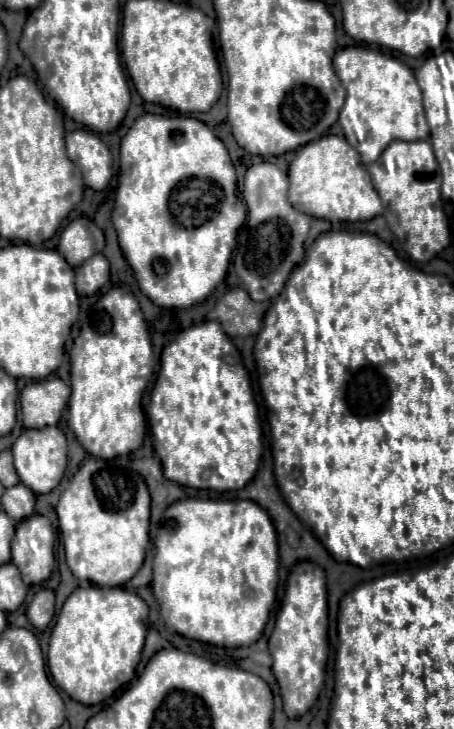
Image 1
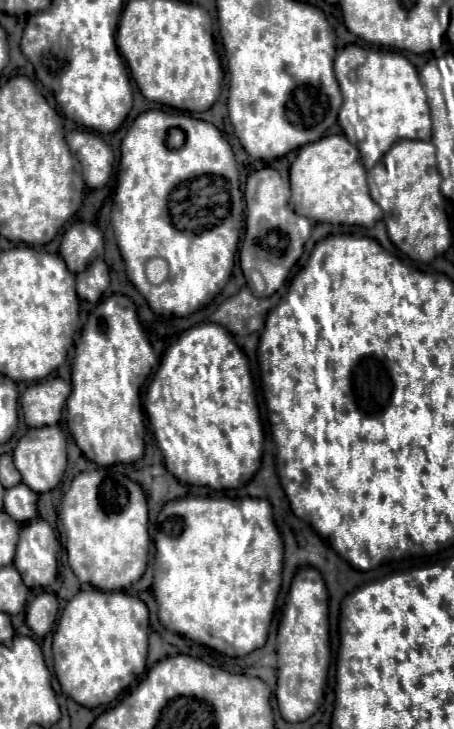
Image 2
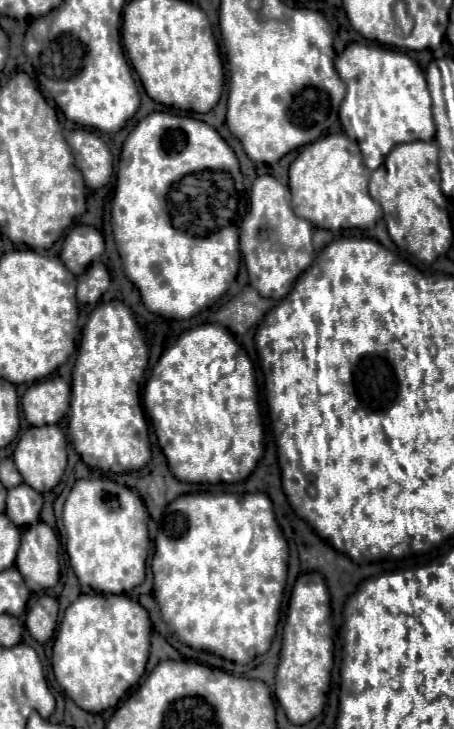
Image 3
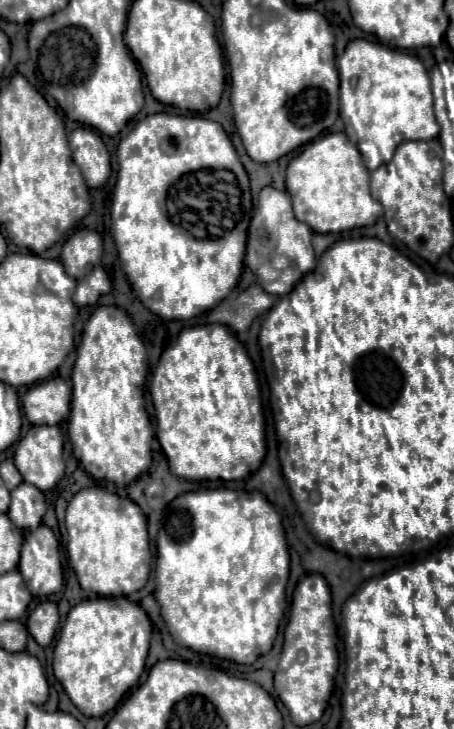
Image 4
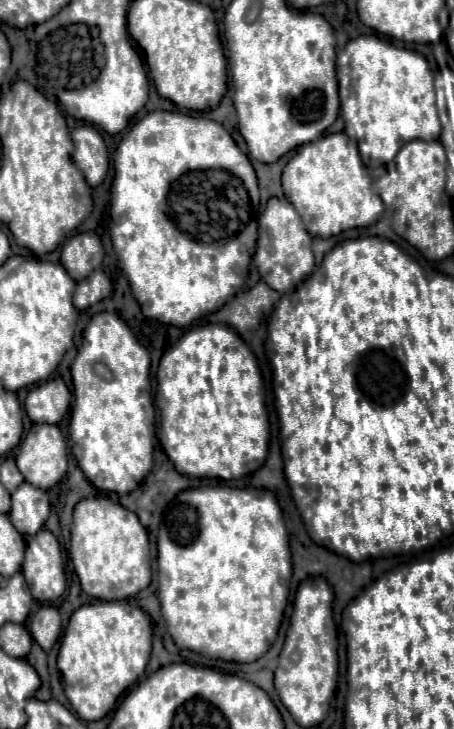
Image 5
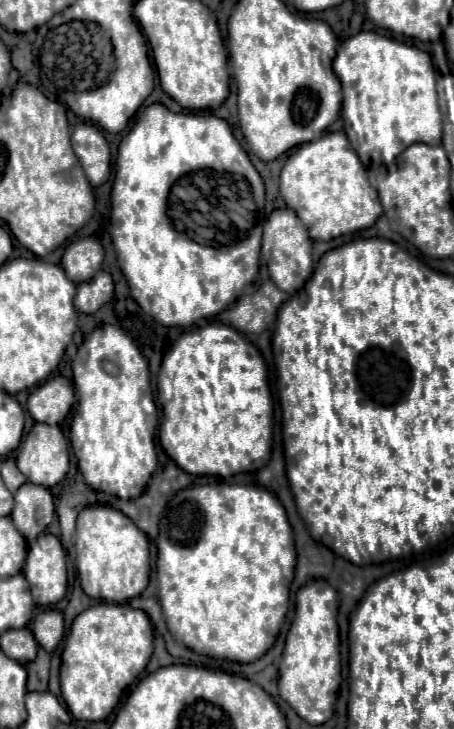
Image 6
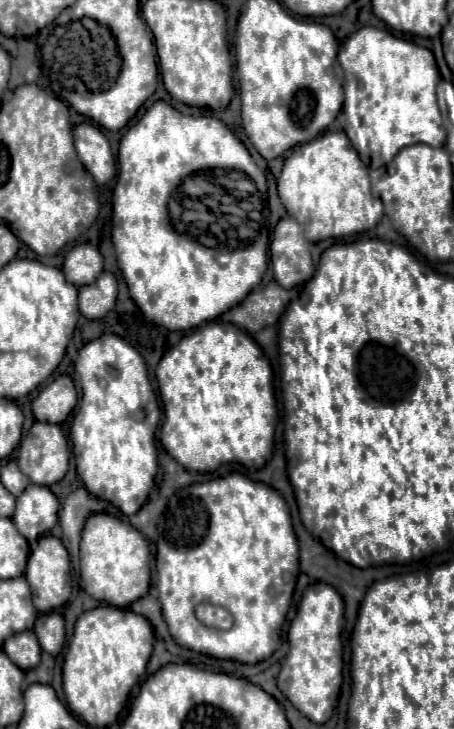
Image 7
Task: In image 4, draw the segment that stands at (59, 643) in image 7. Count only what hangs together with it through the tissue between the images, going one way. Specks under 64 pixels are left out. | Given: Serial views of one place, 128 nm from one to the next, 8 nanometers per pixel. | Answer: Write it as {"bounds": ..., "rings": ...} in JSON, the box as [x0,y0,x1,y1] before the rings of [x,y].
{"bounds":[28,600,58,646],"rings":[[[50,600],[40,602],[28,616],[28,632],[32,634],[32,638],[42,646],[50,646],[56,628],[58,628],[58,606]]]}

